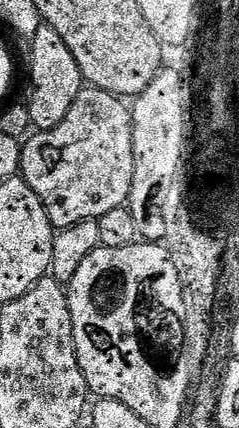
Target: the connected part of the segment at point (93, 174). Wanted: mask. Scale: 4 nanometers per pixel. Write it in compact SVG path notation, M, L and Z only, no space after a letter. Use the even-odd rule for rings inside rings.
M84 87L81 94L77 94L77 102L73 102L69 114L65 114L61 126L53 126L53 130L45 130L44 132L36 131L35 137L28 144L22 145L23 153L21 154L21 162L19 170L21 178L33 190L33 194L37 194L37 198L41 198L41 202L45 206L45 210L51 219L51 227L56 230L77 226L79 223L85 223L87 220L99 221L102 216L109 214L109 210L117 210L127 204L127 199L131 193L133 186L133 166L135 165L135 155L133 154L133 122L131 121L130 107L118 96L106 93L105 90Z

